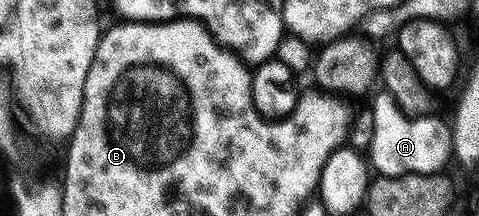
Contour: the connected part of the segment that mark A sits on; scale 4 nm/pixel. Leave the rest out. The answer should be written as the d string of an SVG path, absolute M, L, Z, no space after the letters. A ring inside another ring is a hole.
M379 91L375 102L370 102L369 108L373 115L369 161L376 174L384 177L404 177L406 173L437 173L444 168L443 164L447 160L452 160L453 146L446 120L438 121L435 115L408 117L385 91Z

